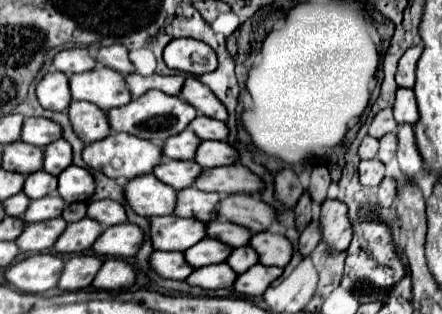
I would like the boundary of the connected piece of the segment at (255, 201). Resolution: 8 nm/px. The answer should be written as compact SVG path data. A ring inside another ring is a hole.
M230 194L222 198L218 208L220 218L228 218L230 222L238 222L252 230L252 234L268 230L276 222L276 208L266 204L262 198L252 194Z

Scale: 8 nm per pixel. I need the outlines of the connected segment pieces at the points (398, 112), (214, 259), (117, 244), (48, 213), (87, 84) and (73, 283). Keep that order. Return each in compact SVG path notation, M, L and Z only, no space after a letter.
M398 88L396 92L396 102L394 102L394 118L398 124L416 124L420 114L418 114L418 106L416 106L416 98L412 90L404 90Z
M204 238L196 246L188 248L184 252L184 256L188 258L188 264L192 264L194 268L202 268L202 266L226 262L230 252L232 252L232 248L224 246L224 242L218 242L214 238Z
M124 222L104 230L94 242L92 250L104 258L130 258L136 256L144 242L144 232L138 224Z
M50 194L40 200L32 200L24 214L24 220L30 224L30 222L44 222L44 220L58 218L62 214L64 206L66 206L66 202L58 194Z
M98 64L90 72L72 74L70 90L74 100L88 100L104 112L124 106L132 100L130 90L124 84L124 76L102 64Z
M92 254L72 256L64 266L58 288L62 288L62 290L84 290L84 288L88 288L102 264L104 262Z

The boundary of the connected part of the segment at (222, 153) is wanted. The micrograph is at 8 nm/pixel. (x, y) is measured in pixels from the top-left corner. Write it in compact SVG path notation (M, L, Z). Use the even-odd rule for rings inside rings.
M202 142L196 152L196 162L202 168L230 166L238 160L238 150L228 142Z

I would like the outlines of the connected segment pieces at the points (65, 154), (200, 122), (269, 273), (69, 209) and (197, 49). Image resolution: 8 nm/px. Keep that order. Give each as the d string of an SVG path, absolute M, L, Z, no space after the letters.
M64 138L46 146L44 150L44 170L46 172L58 176L70 164L72 164L72 146Z
M196 116L190 122L190 128L196 132L200 140L226 140L228 138L228 124L208 118L208 116Z
M256 264L250 270L246 270L244 274L238 276L234 290L246 296L262 296L266 292L266 288L282 274L282 268L270 268L270 266L262 266Z
M74 202L74 204L66 206L62 218L66 222L78 222L78 220L82 220L86 216L86 210L88 210L88 204L86 202Z
M192 38L172 40L164 48L164 62L172 70L192 74L192 76L202 76L218 68L216 52L208 44Z

